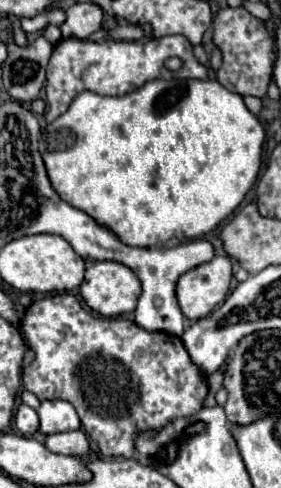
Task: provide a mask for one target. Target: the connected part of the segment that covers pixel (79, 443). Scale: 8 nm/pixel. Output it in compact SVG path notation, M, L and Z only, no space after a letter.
M82 429L78 431L66 431L66 433L54 433L44 439L44 445L52 453L62 455L86 455L88 453L88 437Z

